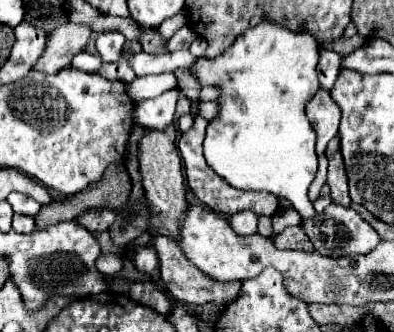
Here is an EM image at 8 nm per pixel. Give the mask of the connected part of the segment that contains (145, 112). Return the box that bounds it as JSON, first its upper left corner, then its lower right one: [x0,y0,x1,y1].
[135,89,179,129]

